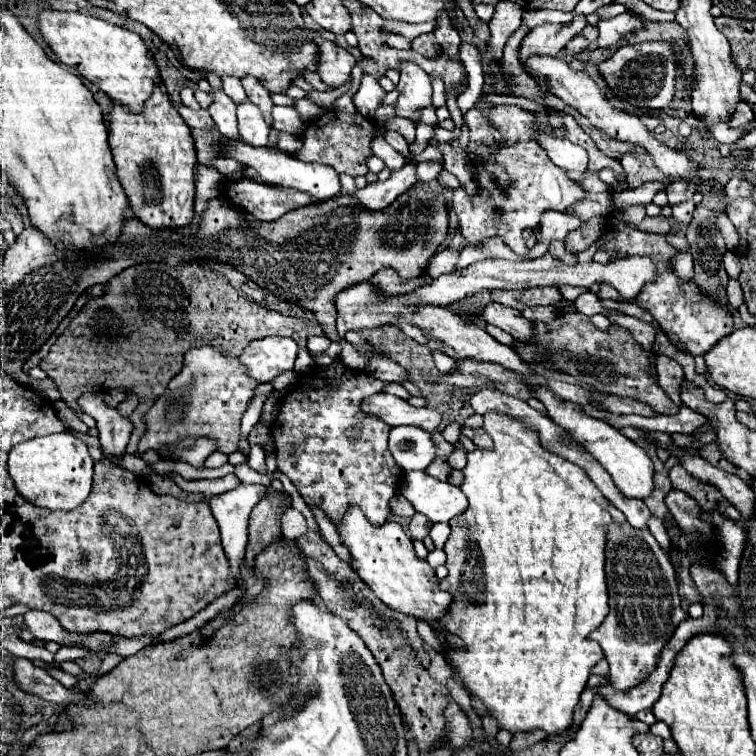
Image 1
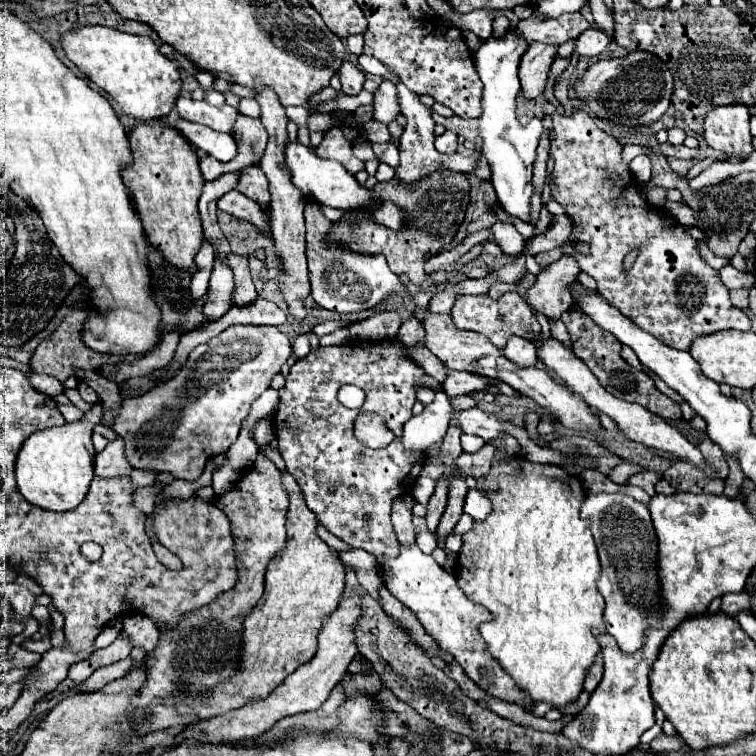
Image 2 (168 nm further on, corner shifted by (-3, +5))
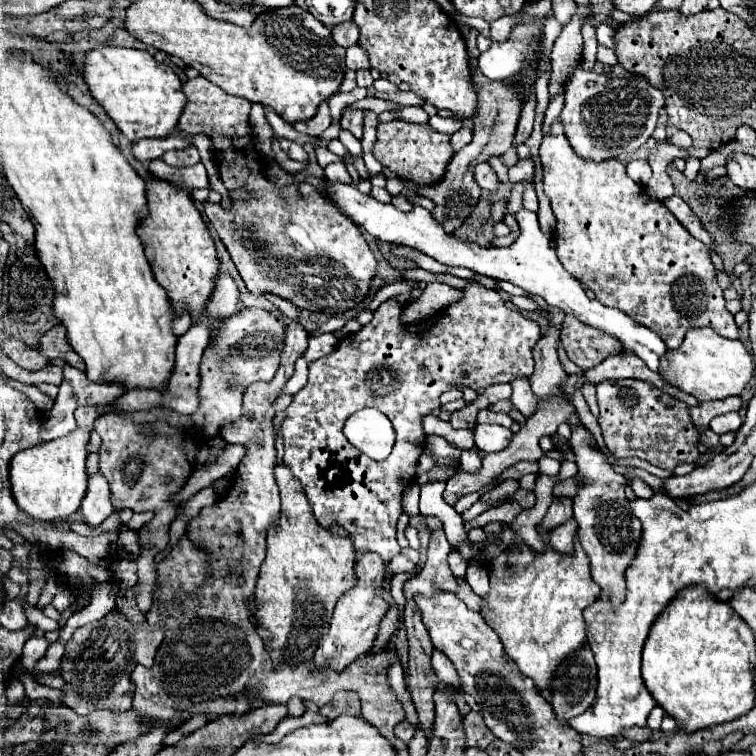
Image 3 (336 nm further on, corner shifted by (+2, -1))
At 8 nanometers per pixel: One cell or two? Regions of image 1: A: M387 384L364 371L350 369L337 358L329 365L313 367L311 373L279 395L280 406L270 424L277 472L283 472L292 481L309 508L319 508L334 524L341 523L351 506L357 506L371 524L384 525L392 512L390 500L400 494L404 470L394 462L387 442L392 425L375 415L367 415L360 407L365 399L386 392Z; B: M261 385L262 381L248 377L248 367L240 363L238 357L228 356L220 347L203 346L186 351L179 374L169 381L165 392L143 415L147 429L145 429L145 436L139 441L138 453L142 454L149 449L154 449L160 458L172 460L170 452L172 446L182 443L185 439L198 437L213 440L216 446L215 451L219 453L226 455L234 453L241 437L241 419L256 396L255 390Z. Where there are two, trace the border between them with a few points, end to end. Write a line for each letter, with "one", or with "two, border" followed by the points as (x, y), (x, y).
A: one
B: one

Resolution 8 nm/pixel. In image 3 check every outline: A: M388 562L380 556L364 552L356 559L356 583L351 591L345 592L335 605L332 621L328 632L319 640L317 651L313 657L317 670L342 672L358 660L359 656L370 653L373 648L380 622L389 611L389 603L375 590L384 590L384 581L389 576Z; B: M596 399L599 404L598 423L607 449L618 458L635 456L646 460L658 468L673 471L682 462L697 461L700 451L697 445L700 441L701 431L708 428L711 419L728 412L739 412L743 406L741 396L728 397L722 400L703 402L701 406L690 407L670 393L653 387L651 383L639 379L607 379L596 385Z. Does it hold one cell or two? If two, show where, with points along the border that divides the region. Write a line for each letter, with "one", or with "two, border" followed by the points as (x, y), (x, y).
A: one
B: two, border (690, 407), (689, 413), (692, 423), (700, 431)

